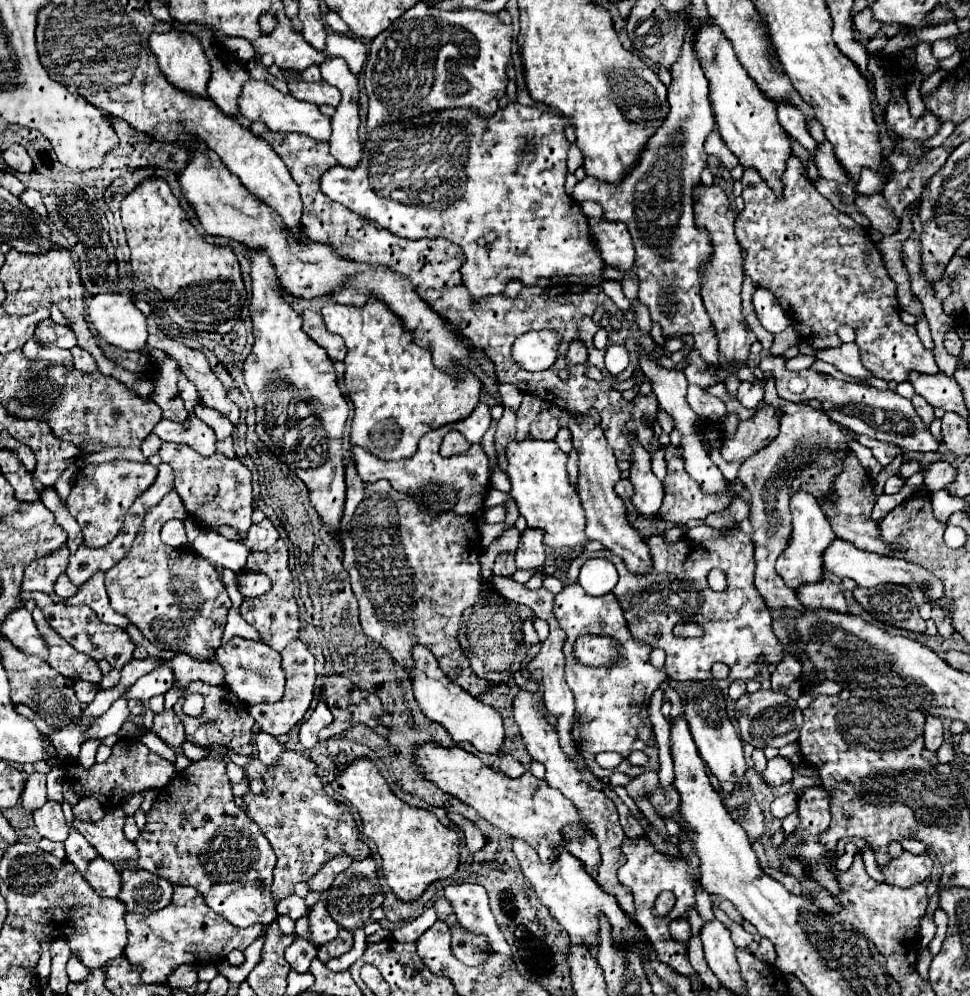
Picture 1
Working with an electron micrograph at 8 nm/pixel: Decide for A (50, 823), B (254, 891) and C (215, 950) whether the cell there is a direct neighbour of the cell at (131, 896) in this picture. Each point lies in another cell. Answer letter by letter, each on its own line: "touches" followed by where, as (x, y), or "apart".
A: apart
B: touches (157, 875)
C: touches (157, 910)

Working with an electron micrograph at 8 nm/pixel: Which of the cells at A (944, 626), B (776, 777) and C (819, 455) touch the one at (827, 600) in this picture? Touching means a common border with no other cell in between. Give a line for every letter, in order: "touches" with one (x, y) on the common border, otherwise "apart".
A: apart
B: apart
C: touches (800, 601)

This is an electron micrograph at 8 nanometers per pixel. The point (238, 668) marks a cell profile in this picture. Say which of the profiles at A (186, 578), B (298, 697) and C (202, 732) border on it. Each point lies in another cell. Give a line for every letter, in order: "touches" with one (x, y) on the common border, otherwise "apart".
A: touches (217, 649)
B: touches (284, 686)
C: touches (235, 694)

